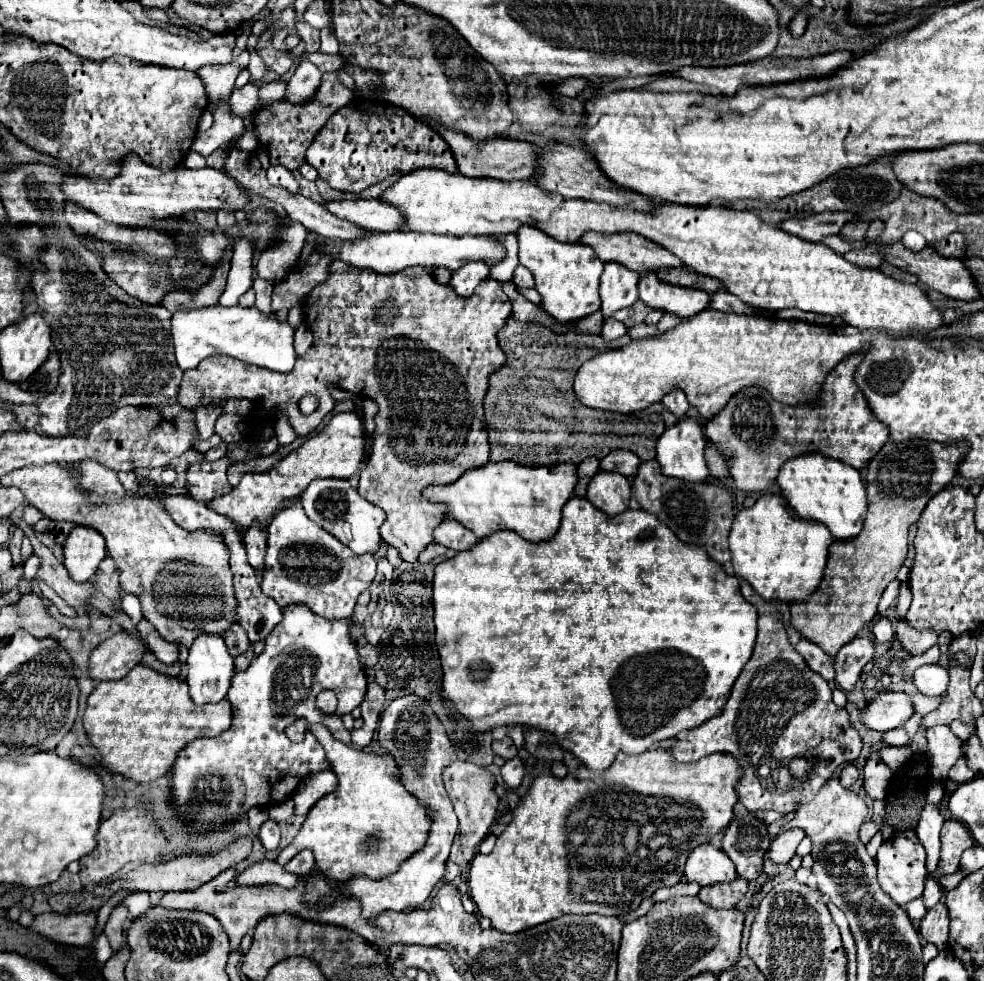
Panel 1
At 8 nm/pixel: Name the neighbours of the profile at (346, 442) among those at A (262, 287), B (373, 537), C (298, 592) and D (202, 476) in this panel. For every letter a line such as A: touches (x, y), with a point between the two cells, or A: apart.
A: apart
B: touches (321, 478)
C: touches (273, 515)
D: touches (219, 495)

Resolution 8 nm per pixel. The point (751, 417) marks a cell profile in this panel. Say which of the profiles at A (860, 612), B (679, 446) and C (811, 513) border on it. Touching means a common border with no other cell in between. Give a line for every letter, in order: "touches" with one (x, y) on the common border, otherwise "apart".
A: touches (875, 455)
B: touches (704, 436)
C: touches (817, 454)

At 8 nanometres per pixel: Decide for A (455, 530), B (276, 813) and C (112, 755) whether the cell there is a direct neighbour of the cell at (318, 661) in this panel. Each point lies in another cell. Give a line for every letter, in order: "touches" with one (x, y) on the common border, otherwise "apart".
A: apart
B: touches (278, 803)
C: touches (206, 736)

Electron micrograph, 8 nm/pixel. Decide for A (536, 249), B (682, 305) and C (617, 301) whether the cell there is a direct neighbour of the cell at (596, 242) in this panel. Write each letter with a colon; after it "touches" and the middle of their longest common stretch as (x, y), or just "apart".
A: touches (593, 250)
B: touches (647, 271)
C: touches (623, 266)

